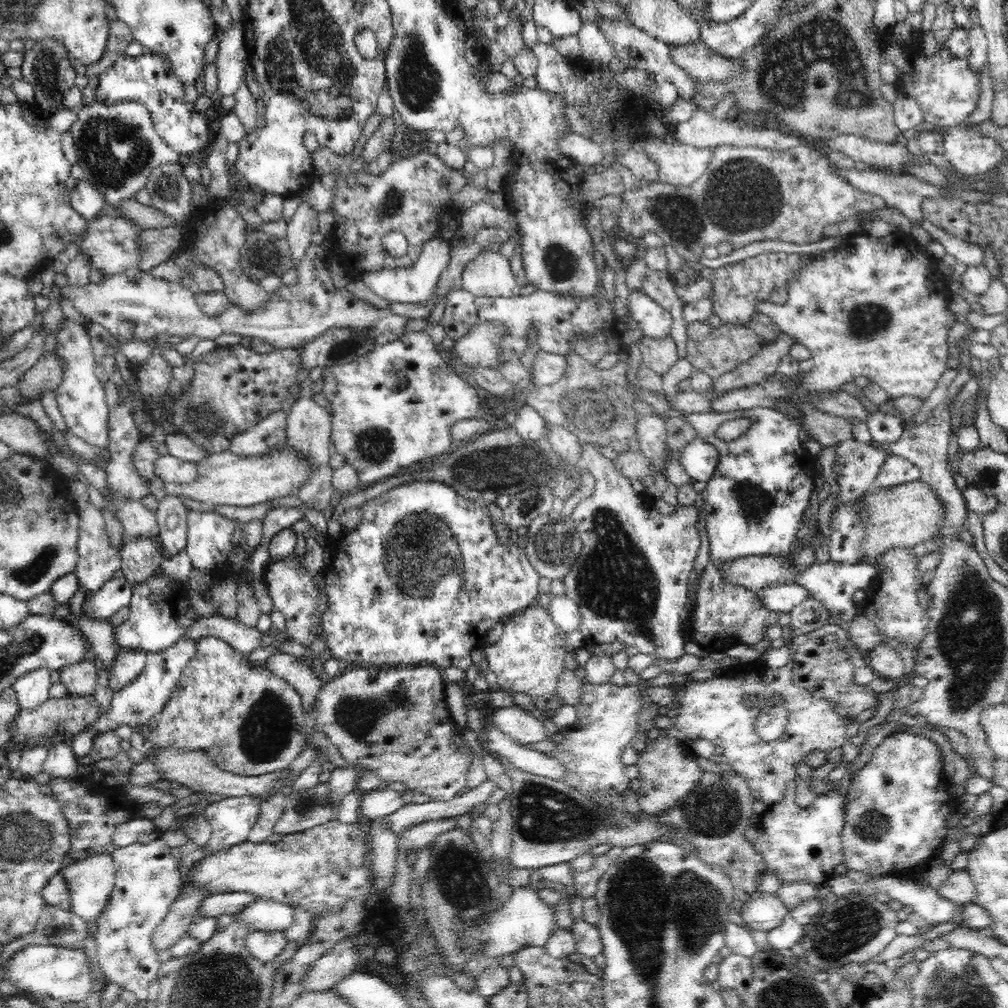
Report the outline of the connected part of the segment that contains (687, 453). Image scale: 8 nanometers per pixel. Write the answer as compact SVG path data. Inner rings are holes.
M697 436L681 450L680 463L692 482L708 483L716 473L719 456L716 446Z

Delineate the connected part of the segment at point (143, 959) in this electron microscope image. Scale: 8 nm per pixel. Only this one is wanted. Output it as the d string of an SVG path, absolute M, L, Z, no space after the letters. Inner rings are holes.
M157 829L137 842L117 848L113 853L115 886L108 904L98 916L96 938L98 963L107 982L132 991L138 1000L146 1000L148 986L157 978L161 961L153 946L152 933L168 914L171 904L183 888L180 863Z

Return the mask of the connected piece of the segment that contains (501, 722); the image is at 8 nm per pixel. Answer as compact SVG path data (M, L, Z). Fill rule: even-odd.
M520 707L495 709L490 714L495 727L520 744L534 744L548 740L548 730L541 719Z

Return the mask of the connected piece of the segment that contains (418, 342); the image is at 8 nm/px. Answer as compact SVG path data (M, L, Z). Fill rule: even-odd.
M431 328L420 330L420 332L406 332L402 334L400 338L390 342L390 344L382 345L376 344L366 355L359 355L352 362L339 365L337 361L333 361L332 365L325 368L322 371L321 380L324 381L323 393L330 406L332 407L332 432L331 432L331 448L333 452L340 453L346 458L346 463L351 464L356 468L356 473L359 475L359 488L371 487L375 483L380 483L383 479L386 479L394 474L397 474L404 468L414 468L414 464L422 466L422 462L428 462L428 460L436 460L436 458L442 458L446 456L447 452L454 450L460 446L461 442L454 440L450 436L450 427L453 426L458 420L468 420L470 418L476 419L482 414L483 410L480 407L480 398L474 388L473 382L470 379L464 379L456 373L450 371L450 367L446 365L445 356L443 353L438 352L435 348L435 344L430 336ZM395 371L400 371L408 379L408 386L398 387L390 384L390 374Z

